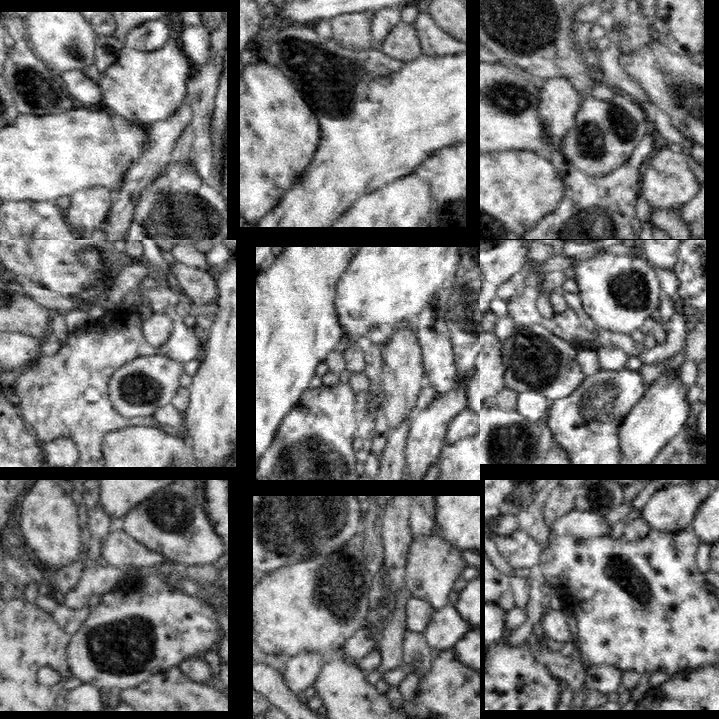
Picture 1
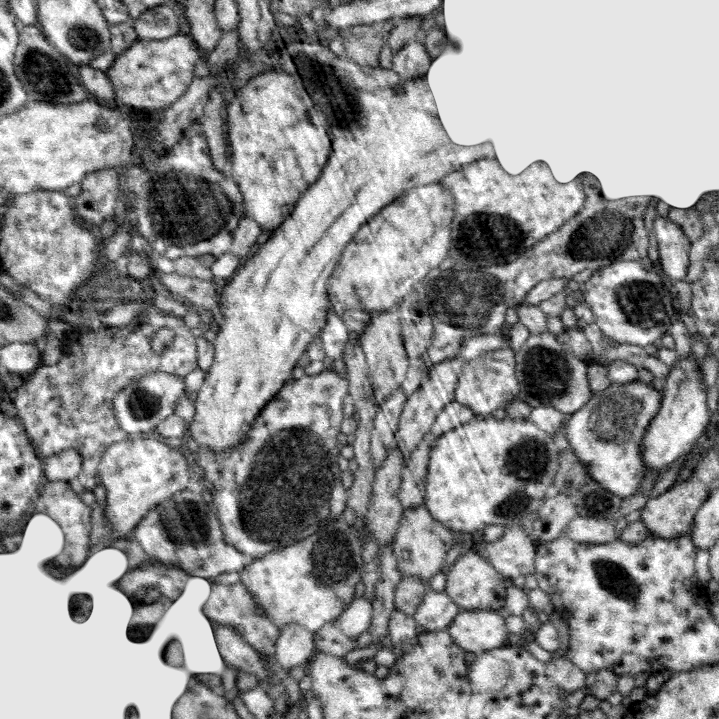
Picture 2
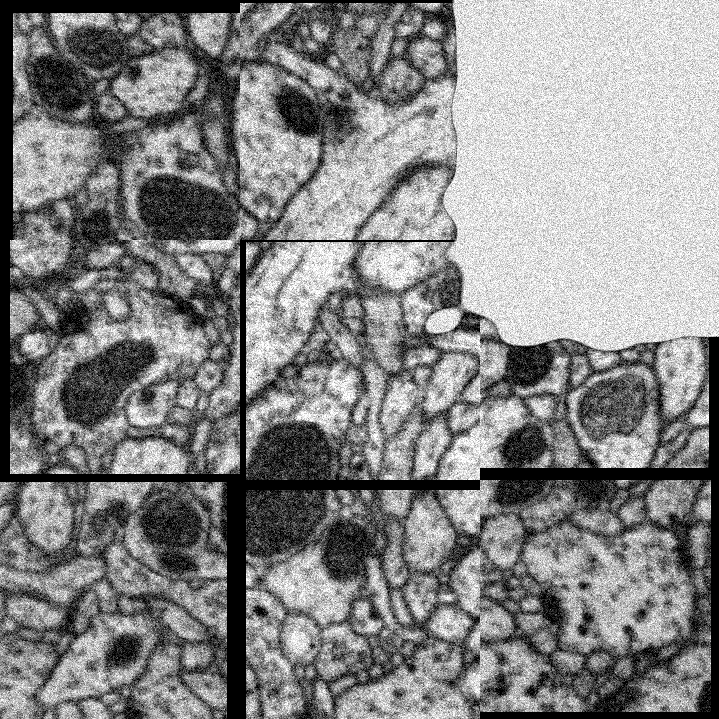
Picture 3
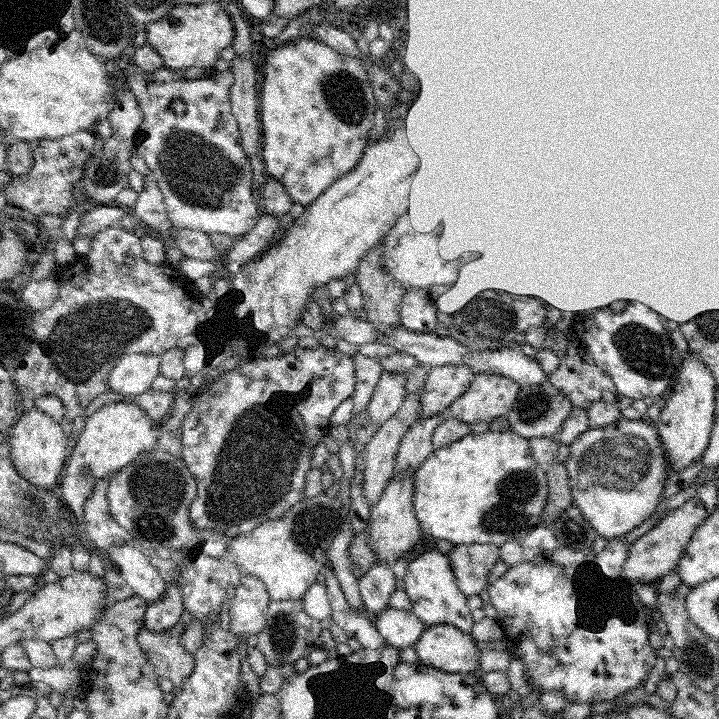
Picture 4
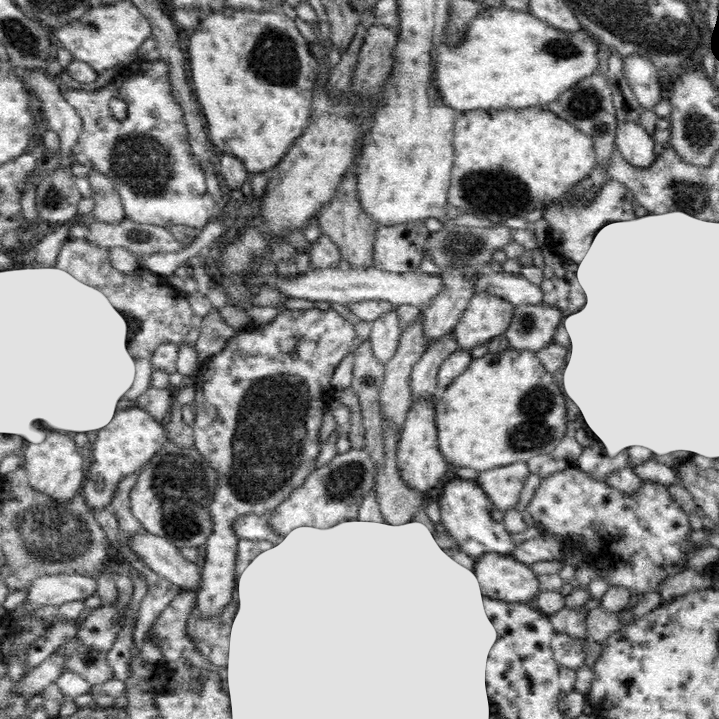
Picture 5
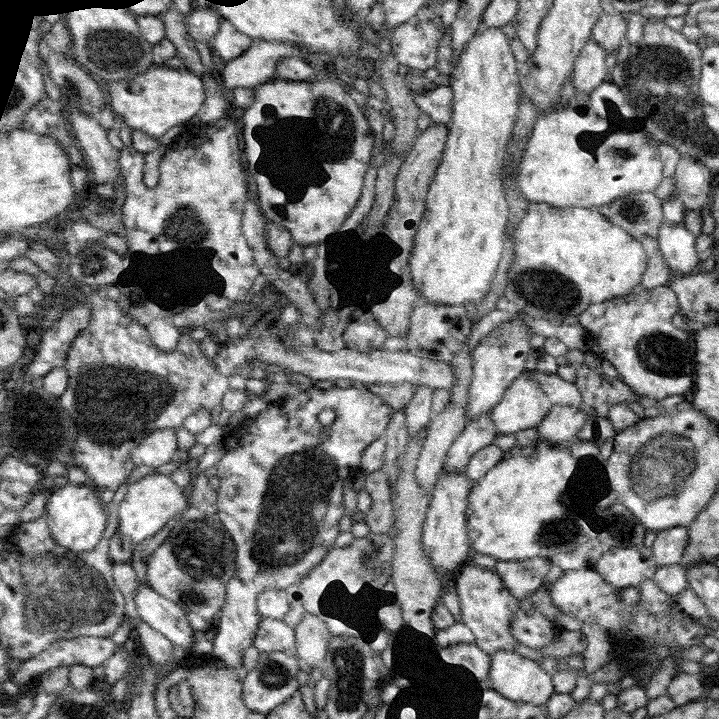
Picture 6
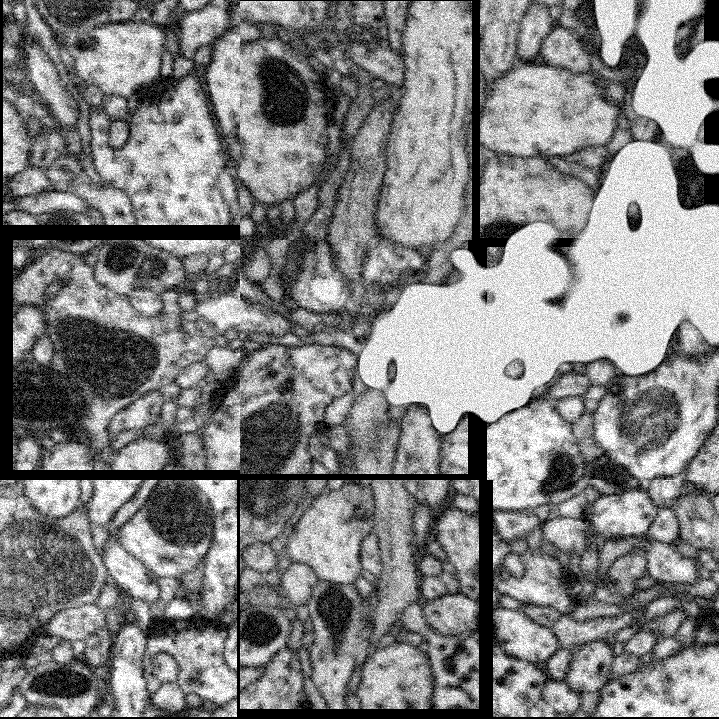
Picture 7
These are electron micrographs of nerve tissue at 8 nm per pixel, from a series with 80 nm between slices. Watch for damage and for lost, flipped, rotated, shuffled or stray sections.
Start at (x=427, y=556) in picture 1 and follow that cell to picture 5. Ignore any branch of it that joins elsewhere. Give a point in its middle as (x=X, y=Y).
(x=422, y=462)

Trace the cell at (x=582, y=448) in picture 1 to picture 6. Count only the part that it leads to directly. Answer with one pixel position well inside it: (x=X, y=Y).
(x=665, y=469)

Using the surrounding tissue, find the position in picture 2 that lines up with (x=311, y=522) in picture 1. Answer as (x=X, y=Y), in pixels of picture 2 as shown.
(x=298, y=506)

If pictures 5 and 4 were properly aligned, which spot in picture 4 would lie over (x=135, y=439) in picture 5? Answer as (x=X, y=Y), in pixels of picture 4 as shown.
(x=123, y=434)

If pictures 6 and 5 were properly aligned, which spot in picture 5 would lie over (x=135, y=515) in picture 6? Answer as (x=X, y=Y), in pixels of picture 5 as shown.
(x=111, y=452)

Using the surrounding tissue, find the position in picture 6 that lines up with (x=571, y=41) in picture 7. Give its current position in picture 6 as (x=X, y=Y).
(x=625, y=92)

